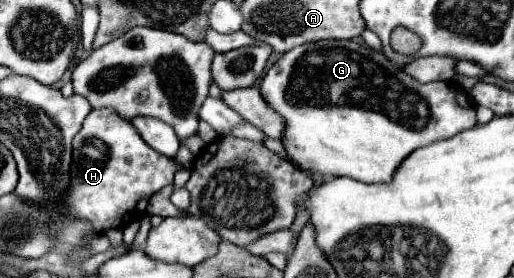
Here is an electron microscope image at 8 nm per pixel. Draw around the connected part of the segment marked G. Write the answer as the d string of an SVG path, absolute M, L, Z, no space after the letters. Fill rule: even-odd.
M355 41L307 43L287 51L259 83L265 103L285 119L283 147L301 171L319 173L323 177L345 175L363 183L391 181L397 165L417 147L449 139L475 127L475 105L467 99L465 91L449 83L447 93L445 81L423 85L395 67L385 55L361 55L361 49L363 47ZM353 91L363 91L365 97L355 99L351 95Z

